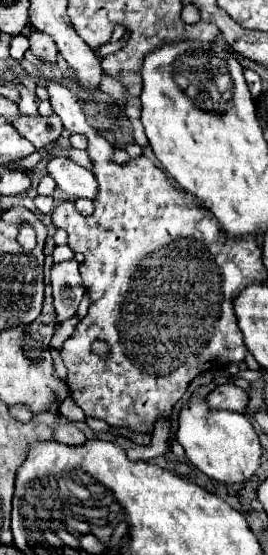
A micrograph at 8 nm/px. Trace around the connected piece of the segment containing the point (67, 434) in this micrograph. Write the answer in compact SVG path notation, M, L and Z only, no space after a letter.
M58 425L54 429L54 439L66 445L82 445L86 441L84 433L80 429L76 429L74 425Z

